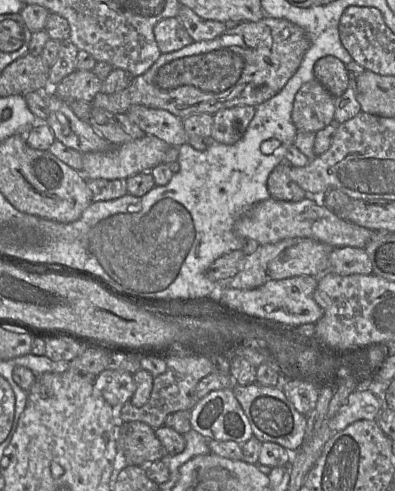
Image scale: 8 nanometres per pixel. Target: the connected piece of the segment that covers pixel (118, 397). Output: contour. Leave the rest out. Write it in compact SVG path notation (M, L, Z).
M105 369L96 376L94 387L114 408L130 401L136 390L133 374L113 369Z

